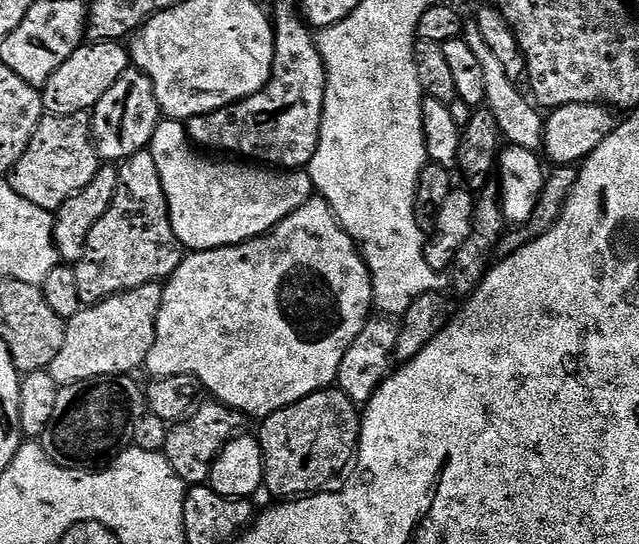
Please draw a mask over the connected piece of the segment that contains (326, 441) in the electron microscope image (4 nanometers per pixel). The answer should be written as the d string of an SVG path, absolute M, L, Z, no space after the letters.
M336 388L320 390L311 396L307 396L303 400L299 400L295 404L291 404L287 408L283 408L279 412L268 414L260 423L260 426L261 434L259 433L259 441L261 443L261 455L265 457L265 481L263 486L266 491L269 489L270 492L274 494L274 499L277 500L292 500L302 496L308 496L318 493L322 488L328 487L325 485L327 485L328 482L331 481L345 465L348 467L350 463L354 461L357 452L357 441L361 439L361 414L359 413L358 403L352 402L352 400L350 400L343 391Z

